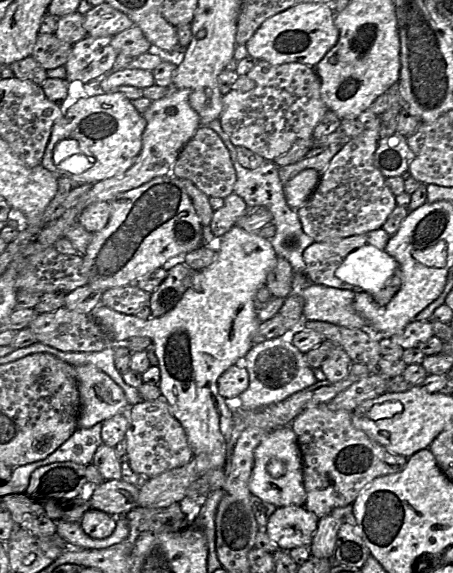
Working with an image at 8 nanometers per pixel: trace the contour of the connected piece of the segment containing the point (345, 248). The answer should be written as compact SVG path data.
M380 228L364 234L349 236L340 240L313 242L303 252L305 275L313 284L324 285L337 289L351 290L354 292L362 292L361 288L338 278L336 276L336 270L348 254L360 247L371 245L385 251L385 247L390 237L391 236L384 229Z

